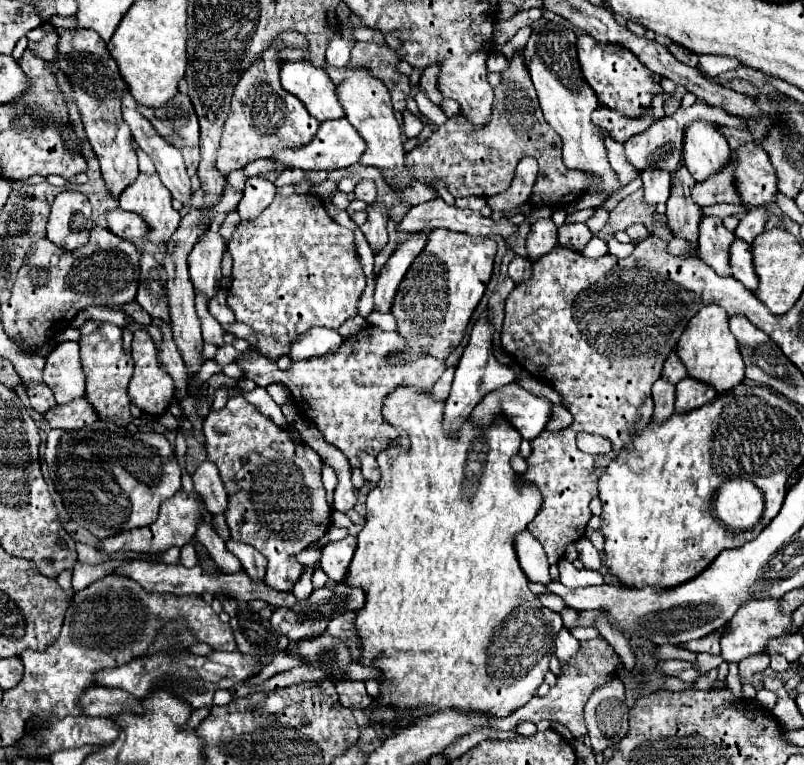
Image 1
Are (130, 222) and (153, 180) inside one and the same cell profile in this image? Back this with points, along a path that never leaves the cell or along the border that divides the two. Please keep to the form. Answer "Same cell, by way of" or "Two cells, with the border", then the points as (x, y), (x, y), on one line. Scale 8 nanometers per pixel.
Two cells, with the border (120, 208), (124, 209), (125, 211), (138, 213), (147, 222), (147, 225), (150, 226), (150, 234), (145, 239)

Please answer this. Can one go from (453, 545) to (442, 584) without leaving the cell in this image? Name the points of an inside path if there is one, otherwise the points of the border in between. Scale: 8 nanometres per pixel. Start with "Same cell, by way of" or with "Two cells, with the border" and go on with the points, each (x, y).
Same cell, by way of (436, 575)

